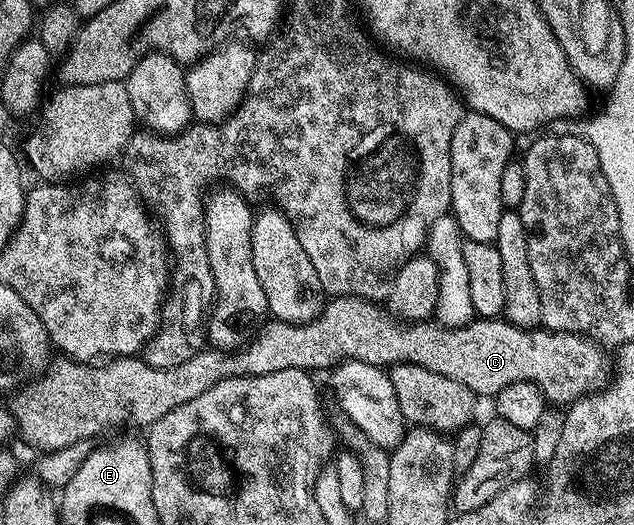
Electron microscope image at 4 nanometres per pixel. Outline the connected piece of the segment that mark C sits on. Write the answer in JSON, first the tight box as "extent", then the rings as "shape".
{"extent":[17,297,613,451],"shape":[[[331,297],[324,304],[323,309],[311,321],[302,321],[299,325],[294,325],[289,321],[268,320],[268,325],[248,343],[244,349],[235,349],[230,353],[227,349],[203,349],[200,348],[192,357],[185,359],[185,363],[180,363],[178,367],[169,367],[162,369],[161,367],[149,367],[149,363],[134,357],[119,357],[112,360],[110,363],[80,363],[70,359],[59,359],[50,366],[46,377],[38,384],[39,390],[31,394],[27,399],[27,406],[17,413],[17,427],[23,437],[38,451],[50,451],[53,449],[64,449],[73,443],[90,442],[90,437],[99,437],[106,429],[115,429],[118,425],[143,425],[142,427],[150,427],[153,423],[157,423],[157,419],[161,419],[161,415],[169,415],[169,411],[173,411],[177,407],[181,407],[181,403],[189,403],[189,399],[197,399],[197,395],[205,395],[205,391],[209,391],[209,387],[213,387],[217,383],[221,383],[225,379],[233,379],[234,377],[252,377],[253,375],[269,375],[273,371],[289,371],[290,369],[306,369],[308,371],[316,371],[315,369],[330,370],[332,367],[339,364],[341,361],[360,361],[361,363],[369,363],[370,365],[378,365],[380,367],[390,367],[393,365],[416,365],[417,367],[425,367],[425,371],[437,371],[437,375],[445,375],[445,379],[453,379],[453,383],[461,383],[465,387],[469,387],[469,391],[478,395],[480,398],[494,398],[495,394],[502,391],[505,387],[509,387],[511,383],[521,383],[528,381],[533,383],[543,393],[544,398],[552,406],[564,407],[570,406],[580,398],[585,398],[588,395],[596,394],[609,385],[609,378],[613,373],[613,361],[607,358],[608,350],[600,345],[598,341],[592,341],[590,337],[583,337],[579,333],[558,333],[552,329],[522,329],[511,324],[506,319],[472,319],[467,325],[441,325],[434,320],[426,321],[404,321],[400,319],[390,308],[384,307],[382,304],[366,301],[364,297]]]}

